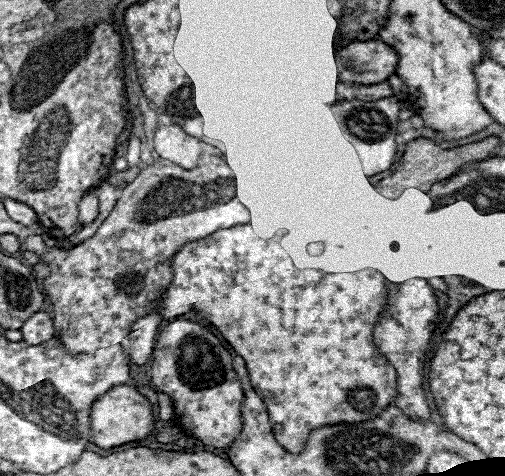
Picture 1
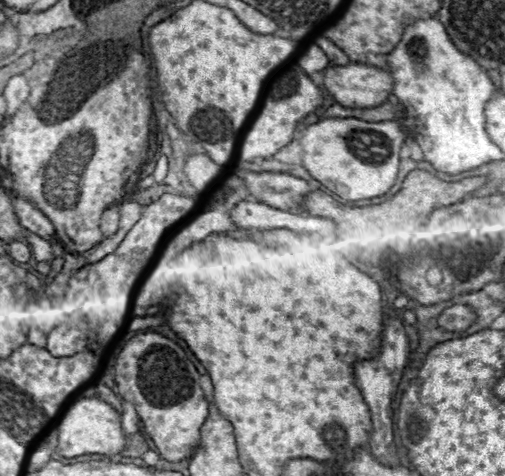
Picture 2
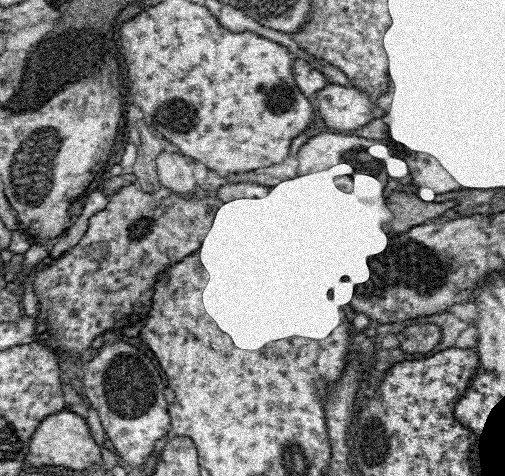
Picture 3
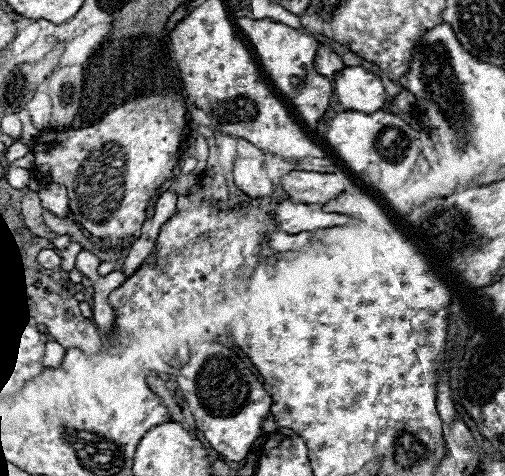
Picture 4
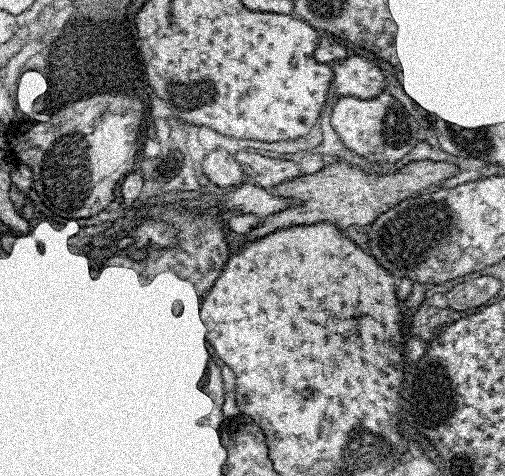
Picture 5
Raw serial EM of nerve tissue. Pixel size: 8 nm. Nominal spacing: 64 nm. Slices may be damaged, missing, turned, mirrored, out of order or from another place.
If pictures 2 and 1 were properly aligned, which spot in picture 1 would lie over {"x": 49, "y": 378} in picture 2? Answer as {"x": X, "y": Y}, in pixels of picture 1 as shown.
{"x": 24, "y": 368}

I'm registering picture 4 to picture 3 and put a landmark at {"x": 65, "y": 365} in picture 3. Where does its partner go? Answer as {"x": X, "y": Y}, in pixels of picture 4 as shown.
{"x": 156, "y": 372}

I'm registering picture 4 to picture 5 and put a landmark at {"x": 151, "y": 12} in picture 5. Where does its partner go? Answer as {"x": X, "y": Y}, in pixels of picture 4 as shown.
{"x": 186, "y": 26}

